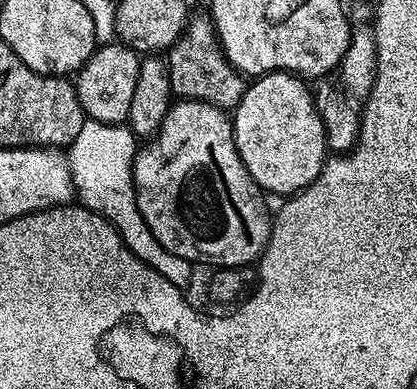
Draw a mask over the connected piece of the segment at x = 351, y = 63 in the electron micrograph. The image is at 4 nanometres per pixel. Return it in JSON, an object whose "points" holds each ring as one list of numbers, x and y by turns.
{"points":[[369,25,353,31,344,56,332,73,316,86,318,115,326,129,326,144,331,151,349,152,358,141,358,131,362,129,362,109,366,107,368,96,372,92,374,73,378,63,378,49,374,43,374,31]]}

